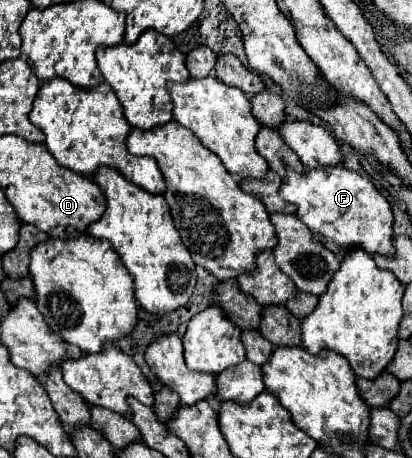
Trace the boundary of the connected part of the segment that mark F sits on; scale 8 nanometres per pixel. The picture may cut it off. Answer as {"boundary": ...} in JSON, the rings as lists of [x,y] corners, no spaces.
{"boundary":[[[344,166],[312,168],[294,172],[286,168],[280,196],[296,204],[296,216],[324,244],[338,244],[346,250],[362,248],[368,254],[392,254],[392,208],[374,184]]]}

